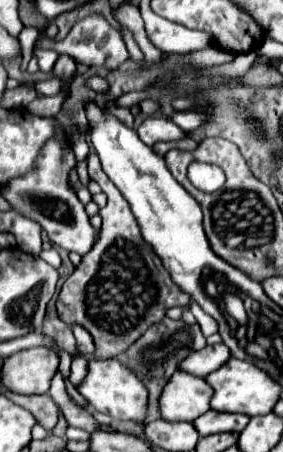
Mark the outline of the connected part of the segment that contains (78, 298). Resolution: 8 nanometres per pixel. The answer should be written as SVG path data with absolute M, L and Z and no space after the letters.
M96 152L88 156L88 172L108 196L108 204L98 212L102 218L98 240L64 282L56 300L56 312L68 326L78 324L90 332L96 346L92 354L94 360L110 360L126 352L148 326L158 324L168 308L186 306L192 298L174 284L170 272L164 270L160 258L142 238L138 222L130 212L130 204L126 204L118 188L106 180Z

